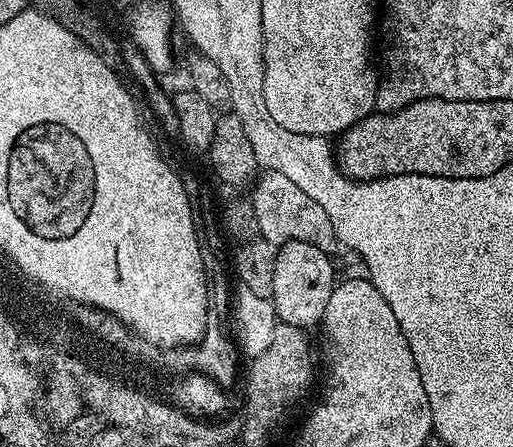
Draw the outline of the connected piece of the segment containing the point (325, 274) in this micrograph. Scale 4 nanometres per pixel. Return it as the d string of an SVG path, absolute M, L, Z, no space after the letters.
M292 240L277 248L272 301L280 323L306 330L320 325L335 283L333 264L329 259L330 253L319 250L319 246L311 246L309 242Z

